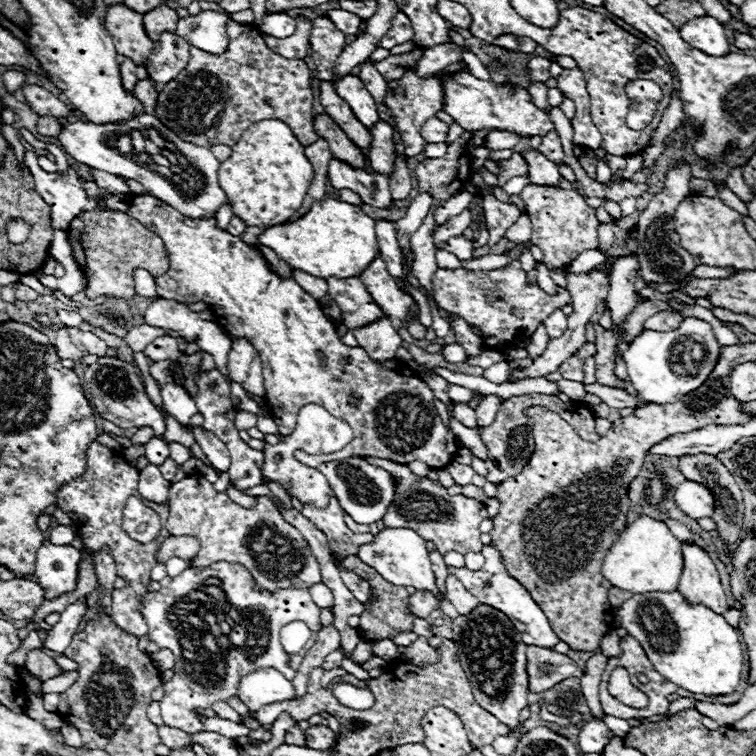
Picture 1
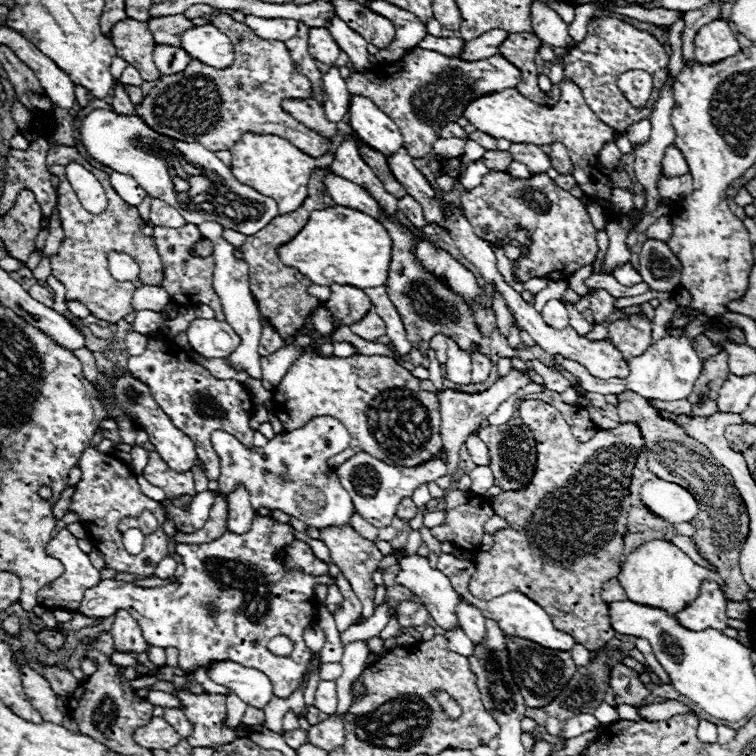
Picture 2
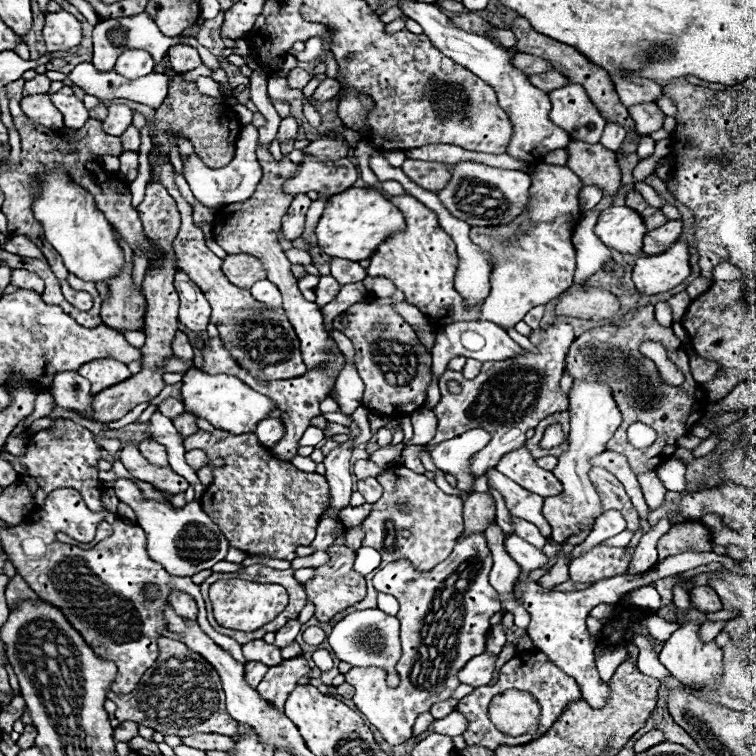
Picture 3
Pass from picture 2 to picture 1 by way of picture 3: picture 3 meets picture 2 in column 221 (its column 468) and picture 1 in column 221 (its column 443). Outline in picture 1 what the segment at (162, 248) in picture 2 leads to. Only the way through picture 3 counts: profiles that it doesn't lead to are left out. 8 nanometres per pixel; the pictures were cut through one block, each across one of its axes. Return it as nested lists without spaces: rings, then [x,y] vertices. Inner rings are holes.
[[[134,194],[128,196],[128,216],[134,220],[140,220],[148,230],[156,232],[164,248],[168,252],[170,268],[166,274],[156,278],[156,290],[158,296],[162,298],[172,298],[178,302],[206,302],[212,304],[214,312],[218,318],[226,318],[226,322],[220,322],[224,330],[230,332],[230,336],[242,336],[250,340],[250,344],[260,352],[262,360],[262,374],[264,374],[264,388],[266,388],[266,402],[270,406],[272,418],[278,424],[280,434],[292,434],[296,428],[296,416],[298,410],[304,404],[320,404],[328,408],[328,412],[336,414],[340,420],[348,422],[354,430],[354,440],[346,444],[340,452],[332,454],[296,454],[296,458],[310,466],[316,468],[322,462],[328,460],[342,460],[348,456],[356,454],[366,454],[366,456],[378,456],[378,458],[388,458],[400,464],[408,464],[412,460],[420,460],[428,464],[430,468],[442,468],[448,466],[448,460],[452,460],[460,446],[458,440],[448,428],[444,426],[442,418],[438,416],[434,404],[432,404],[432,390],[418,378],[414,370],[410,370],[406,364],[400,360],[388,360],[386,366],[380,366],[368,358],[368,354],[358,346],[358,348],[348,348],[346,344],[340,342],[340,336],[336,334],[336,328],[324,318],[320,304],[304,292],[294,278],[280,278],[276,272],[268,268],[266,258],[260,254],[256,246],[250,246],[242,242],[240,236],[232,236],[230,232],[218,230],[216,228],[216,218],[186,218],[184,214],[176,212],[170,204],[158,200],[152,194]],[[316,350],[322,350],[326,356],[326,362],[320,362],[316,356]],[[356,394],[360,398],[360,406],[354,408],[348,404],[348,396]]]

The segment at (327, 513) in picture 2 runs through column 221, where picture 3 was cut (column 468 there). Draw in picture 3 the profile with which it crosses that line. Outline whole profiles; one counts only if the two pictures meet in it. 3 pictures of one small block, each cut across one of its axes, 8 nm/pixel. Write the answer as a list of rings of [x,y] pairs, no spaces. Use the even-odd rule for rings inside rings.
[[[472,428],[470,432],[464,432],[460,436],[436,444],[428,454],[438,470],[456,476],[458,488],[470,494],[474,482],[474,476],[470,476],[470,458],[480,448],[484,448],[488,440],[490,440],[488,432],[484,432],[482,428]]]

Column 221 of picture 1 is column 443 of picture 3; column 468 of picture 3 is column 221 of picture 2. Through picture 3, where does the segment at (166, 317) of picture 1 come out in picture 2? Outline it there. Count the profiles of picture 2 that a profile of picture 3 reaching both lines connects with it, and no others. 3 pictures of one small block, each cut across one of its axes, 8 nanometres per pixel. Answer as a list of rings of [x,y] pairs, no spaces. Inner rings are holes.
[[[196,318],[188,330],[190,346],[206,358],[226,358],[240,346],[240,336],[228,322],[216,318]]]

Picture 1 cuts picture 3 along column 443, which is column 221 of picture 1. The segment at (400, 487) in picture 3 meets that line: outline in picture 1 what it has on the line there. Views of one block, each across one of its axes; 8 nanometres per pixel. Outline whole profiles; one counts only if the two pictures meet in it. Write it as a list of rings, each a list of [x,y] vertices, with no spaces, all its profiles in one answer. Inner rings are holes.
[[[188,474],[170,486],[170,516],[166,528],[176,536],[194,536],[200,540],[200,552],[190,560],[192,568],[206,568],[216,560],[244,564],[260,590],[304,588],[322,582],[320,564],[306,550],[304,536],[290,526],[268,496],[260,496],[254,508],[242,508],[230,500],[228,492],[216,492],[214,484],[202,474]]]

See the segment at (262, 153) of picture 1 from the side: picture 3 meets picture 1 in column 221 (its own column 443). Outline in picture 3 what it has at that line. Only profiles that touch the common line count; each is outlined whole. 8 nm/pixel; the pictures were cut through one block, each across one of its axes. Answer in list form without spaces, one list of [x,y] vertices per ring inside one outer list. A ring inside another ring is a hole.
[[[406,158],[406,162],[400,166],[404,170],[404,174],[416,182],[418,186],[436,192],[440,188],[446,186],[446,182],[450,180],[450,170],[446,164],[438,164],[438,162],[422,162],[422,160],[412,160]]]

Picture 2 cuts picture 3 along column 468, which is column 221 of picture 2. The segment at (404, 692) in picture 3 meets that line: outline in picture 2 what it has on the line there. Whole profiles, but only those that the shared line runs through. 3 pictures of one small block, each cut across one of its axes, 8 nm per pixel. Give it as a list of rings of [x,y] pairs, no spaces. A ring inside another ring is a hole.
[[[256,516],[248,534],[240,536],[224,532],[224,536],[206,544],[174,544],[174,552],[182,558],[184,564],[184,574],[178,578],[178,582],[160,588],[140,588],[134,582],[102,580],[96,588],[90,588],[84,594],[84,602],[76,612],[82,612],[86,616],[114,616],[116,610],[128,610],[140,624],[144,638],[152,646],[174,646],[180,650],[178,666],[182,670],[194,672],[196,666],[206,668],[210,662],[232,660],[244,666],[260,668],[264,674],[270,676],[276,696],[288,698],[298,688],[302,674],[312,658],[310,650],[304,644],[302,632],[306,626],[312,624],[314,618],[314,588],[316,584],[334,584],[334,578],[330,574],[312,576],[300,568],[284,568],[282,550],[294,540],[296,538],[290,524],[282,524],[266,516]],[[280,634],[288,636],[294,642],[294,652],[290,656],[274,656],[266,648],[266,642]]]

